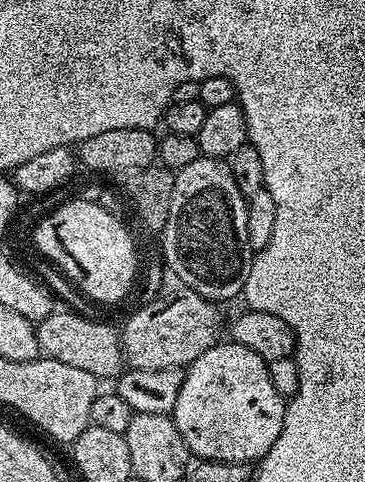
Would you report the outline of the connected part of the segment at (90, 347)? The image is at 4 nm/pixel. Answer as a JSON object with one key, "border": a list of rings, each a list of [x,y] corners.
{"border":[[[71,309],[53,311],[50,317],[35,324],[41,352],[49,359],[62,361],[64,367],[74,365],[74,369],[86,369],[86,373],[94,373],[97,381],[119,376],[126,363],[120,331],[108,323],[100,322],[99,318],[88,318]]]}

